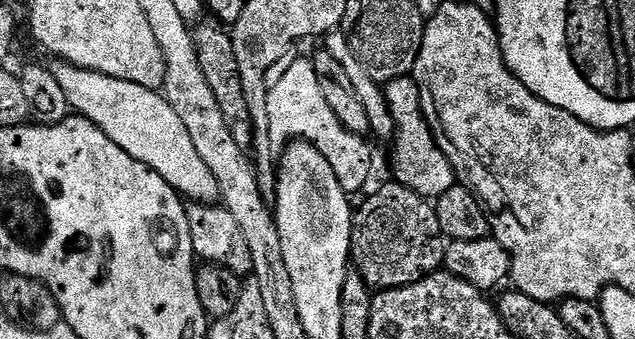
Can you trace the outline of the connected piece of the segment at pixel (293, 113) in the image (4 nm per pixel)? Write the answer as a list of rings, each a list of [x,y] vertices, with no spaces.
[[[297,58],[294,66],[278,78],[278,82],[270,85],[266,98],[266,118],[270,118],[270,142],[273,149],[282,150],[294,140],[310,142],[334,166],[334,178],[349,194],[360,192],[368,184],[368,175],[372,172],[372,152],[364,141],[363,135],[347,132],[338,122],[334,110],[326,102],[322,94],[322,86],[318,86],[318,74],[314,74],[311,59]]]

